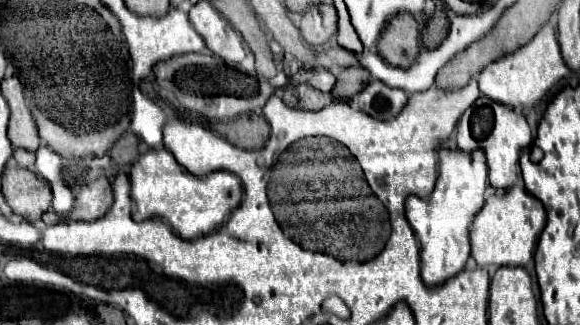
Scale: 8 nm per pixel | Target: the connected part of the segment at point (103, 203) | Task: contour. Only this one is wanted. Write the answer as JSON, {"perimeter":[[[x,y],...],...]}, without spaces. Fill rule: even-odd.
{"perimeter":[[[106,177],[92,185],[84,185],[76,197],[76,207],[70,213],[74,221],[96,221],[112,207],[112,187]]]}

